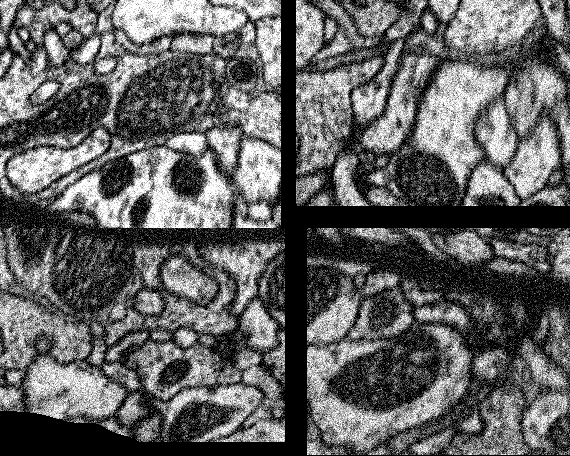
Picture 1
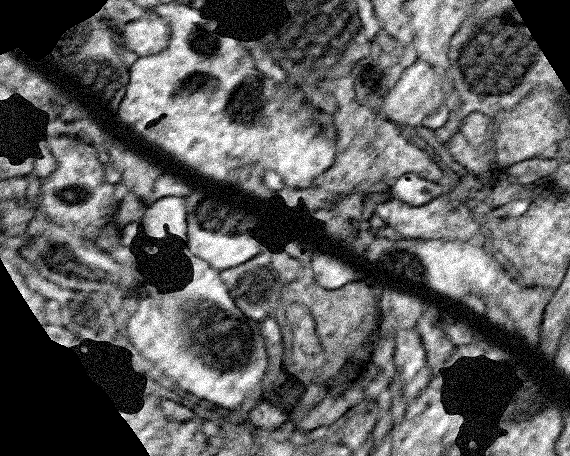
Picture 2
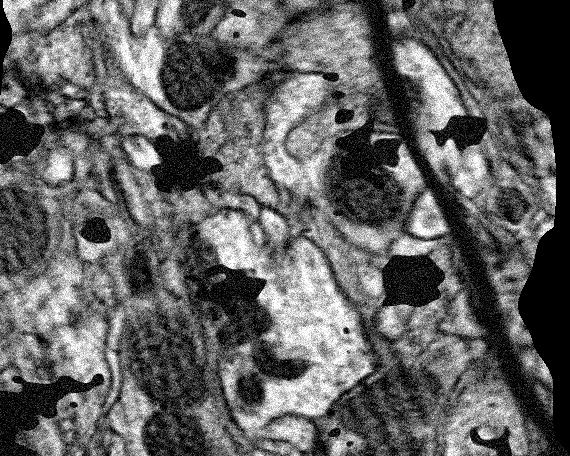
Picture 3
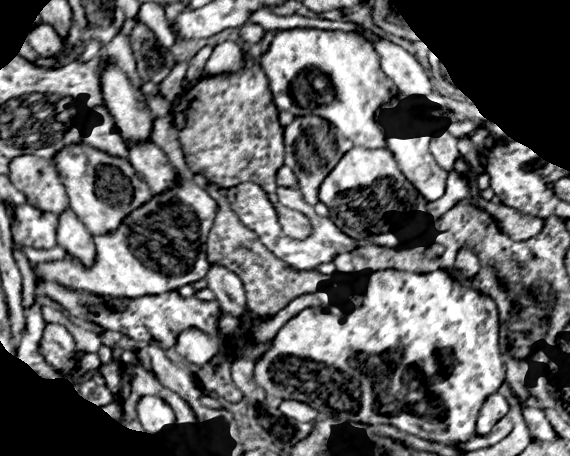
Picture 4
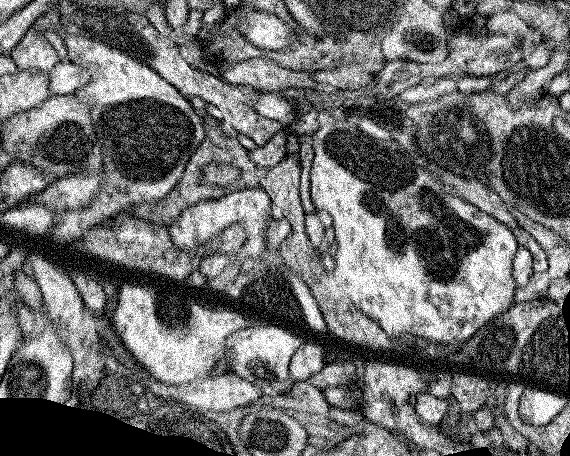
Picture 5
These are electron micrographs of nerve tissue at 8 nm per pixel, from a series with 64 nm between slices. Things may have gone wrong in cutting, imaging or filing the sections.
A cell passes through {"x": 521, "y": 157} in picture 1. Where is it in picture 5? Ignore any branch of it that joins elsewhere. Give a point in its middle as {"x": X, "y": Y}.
{"x": 33, "y": 50}

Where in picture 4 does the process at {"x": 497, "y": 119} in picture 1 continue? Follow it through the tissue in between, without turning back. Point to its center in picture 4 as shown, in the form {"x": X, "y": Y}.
{"x": 72, "y": 234}

